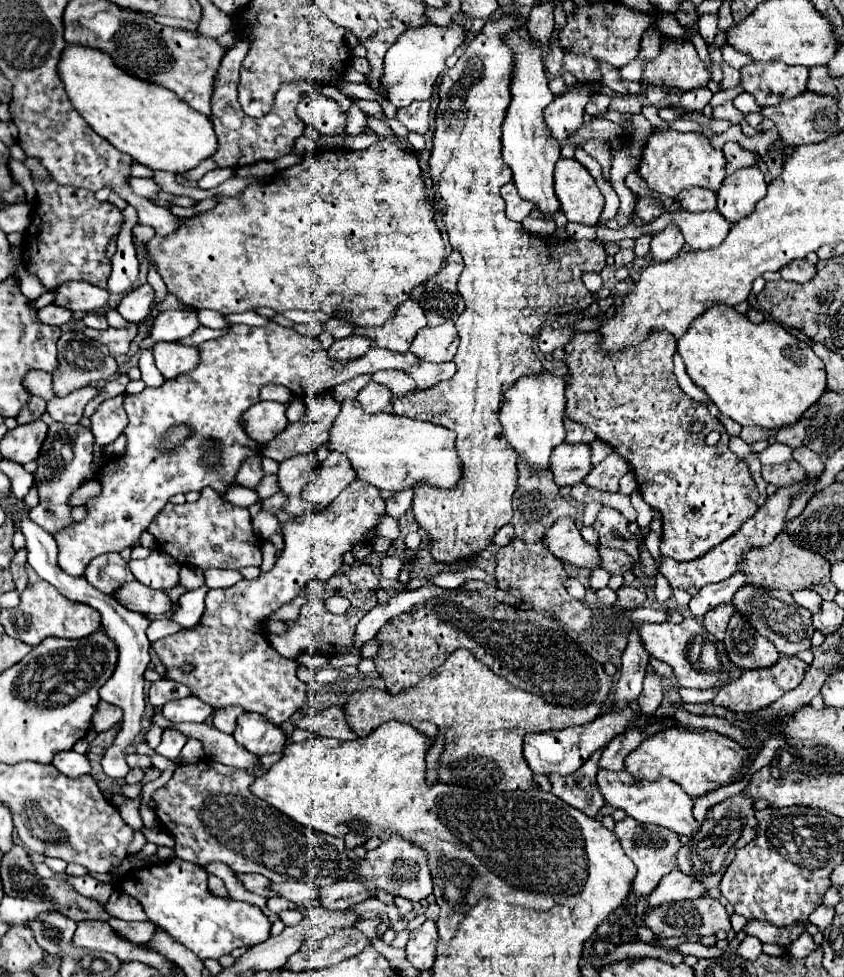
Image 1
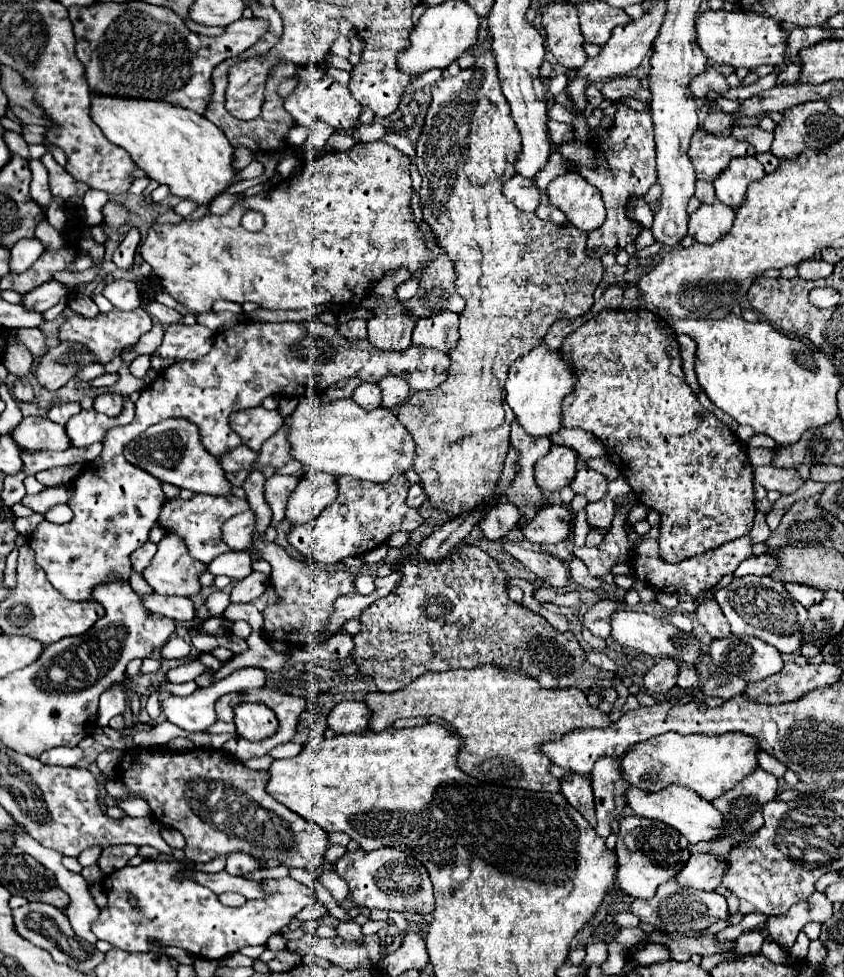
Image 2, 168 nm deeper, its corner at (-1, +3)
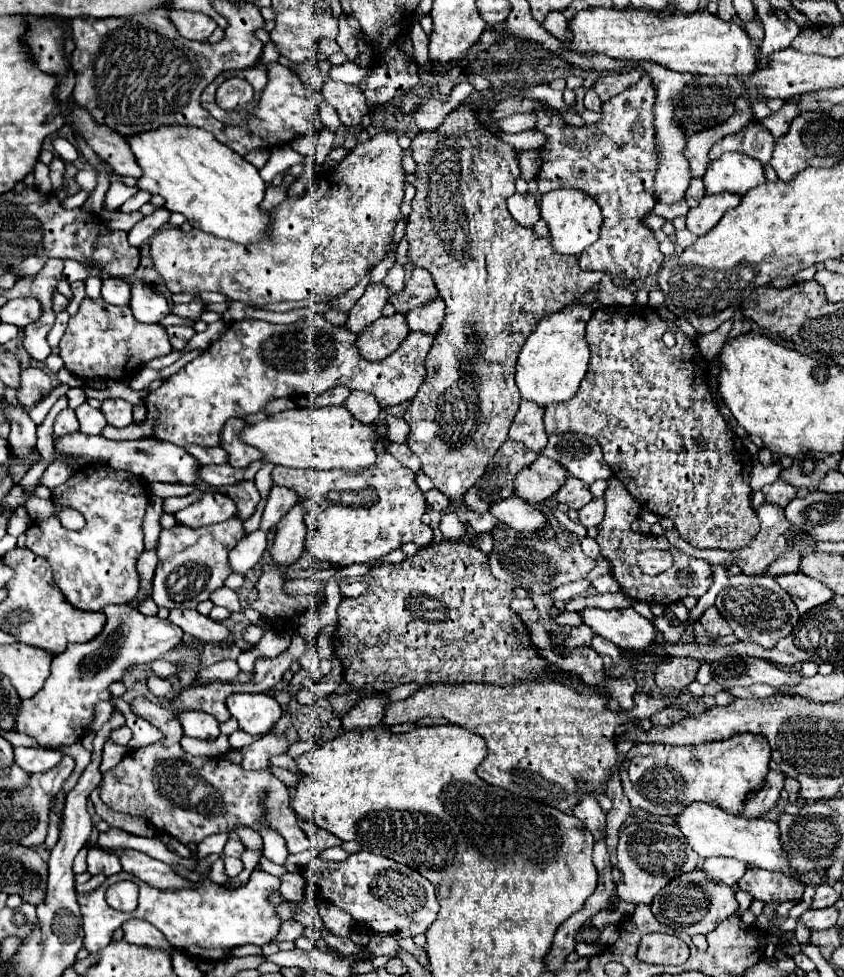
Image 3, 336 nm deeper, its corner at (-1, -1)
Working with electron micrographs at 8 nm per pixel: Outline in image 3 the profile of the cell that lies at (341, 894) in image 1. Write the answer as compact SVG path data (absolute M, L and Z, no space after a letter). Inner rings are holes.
M289 919L289 921L283 921L281 929L279 929L279 935L275 937L275 941L295 941L299 939L301 935L305 933L305 925L295 921L295 919Z

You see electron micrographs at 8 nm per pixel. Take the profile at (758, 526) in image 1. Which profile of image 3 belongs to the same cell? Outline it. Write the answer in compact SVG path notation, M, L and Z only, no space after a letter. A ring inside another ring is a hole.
M611 477L607 481L607 489L605 489L605 517L603 521L597 525L597 537L595 541L601 547L601 555L611 563L611 575L615 577L615 581L621 585L621 591L631 597L631 599L639 599L639 601L647 601L647 603L675 603L681 601L687 595L695 595L701 597L713 583L713 573L711 573L711 565L703 559L695 559L685 555L683 551L677 551L675 547L671 547L671 555L673 555L673 567L667 569L661 575L645 575L641 573L641 569L637 567L635 555L639 551L645 549L657 549L659 547L659 537L655 535L643 535L631 529L631 523L639 517L641 505L627 493L625 485L617 479Z

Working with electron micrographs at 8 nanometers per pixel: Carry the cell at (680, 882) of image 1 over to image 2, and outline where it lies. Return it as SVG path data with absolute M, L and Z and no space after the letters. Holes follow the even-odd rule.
M691 855L685 867L675 875L675 881L689 889L713 891L721 883L721 873L727 861L717 855Z

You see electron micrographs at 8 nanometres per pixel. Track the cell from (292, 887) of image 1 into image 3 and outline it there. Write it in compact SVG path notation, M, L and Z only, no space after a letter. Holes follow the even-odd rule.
M105 849L105 851L115 853L121 859L123 871L139 877L141 881L145 881L153 887L159 887L159 889L193 887L191 881L179 877L169 865L165 865L165 863L145 855L145 853L139 853L139 851L133 851L133 849Z

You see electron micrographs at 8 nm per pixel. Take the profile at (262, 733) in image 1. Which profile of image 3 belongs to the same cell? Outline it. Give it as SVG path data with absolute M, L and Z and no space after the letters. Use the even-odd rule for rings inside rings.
M231 693L227 697L231 715L239 721L239 729L251 735L265 735L281 717L279 703L269 695Z

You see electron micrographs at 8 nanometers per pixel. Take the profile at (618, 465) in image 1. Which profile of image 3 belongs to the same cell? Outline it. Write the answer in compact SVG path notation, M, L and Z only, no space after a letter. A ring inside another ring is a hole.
M567 477L565 485L553 495L553 499L557 503L569 505L571 509L581 509L583 505L589 503L589 495L591 495L591 491L583 481L577 481L575 477Z

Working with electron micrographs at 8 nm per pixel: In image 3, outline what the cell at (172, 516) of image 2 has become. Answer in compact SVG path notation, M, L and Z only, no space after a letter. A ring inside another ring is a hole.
M203 493L199 501L175 513L177 523L189 527L205 527L231 517L235 517L235 503L221 493Z

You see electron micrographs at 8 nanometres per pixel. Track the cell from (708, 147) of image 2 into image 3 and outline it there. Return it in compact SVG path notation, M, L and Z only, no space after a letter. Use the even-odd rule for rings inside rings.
M755 119L749 125L745 125L741 131L719 139L713 145L709 157L713 161L727 151L739 151L739 153L745 153L749 157L759 159L761 163L769 163L771 153L773 153L773 145L775 145L775 139L769 133L769 129Z

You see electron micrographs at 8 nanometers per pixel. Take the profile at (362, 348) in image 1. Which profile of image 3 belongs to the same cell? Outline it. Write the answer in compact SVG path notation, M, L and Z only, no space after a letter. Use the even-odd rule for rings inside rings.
M383 281L369 283L363 297L349 311L349 321L345 327L353 333L361 333L361 329L365 329L375 319L381 317L381 309L385 307L389 297L391 297L391 289Z

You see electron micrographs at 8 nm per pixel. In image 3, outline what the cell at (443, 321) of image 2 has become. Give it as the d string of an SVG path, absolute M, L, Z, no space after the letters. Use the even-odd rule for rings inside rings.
M437 297L437 299L429 301L429 303L423 305L423 307L411 309L405 317L407 317L409 329L421 329L423 333L435 335L437 329L441 327L443 317L445 317L445 303Z

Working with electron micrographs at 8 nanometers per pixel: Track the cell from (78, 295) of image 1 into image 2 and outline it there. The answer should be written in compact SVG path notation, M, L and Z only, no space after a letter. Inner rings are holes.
M55 279L47 281L45 285L29 291L25 297L23 297L23 307L25 309L37 309L37 311L47 311L51 309L53 305L57 305L59 301L63 299L69 299L73 291L69 291L69 285L65 283L59 283Z

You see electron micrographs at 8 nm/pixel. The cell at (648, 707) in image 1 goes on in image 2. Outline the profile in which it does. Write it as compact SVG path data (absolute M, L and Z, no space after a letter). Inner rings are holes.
M657 659L657 663L645 673L643 677L643 685L649 693L655 695L667 695L677 681L677 663L675 661L665 661L665 659Z

